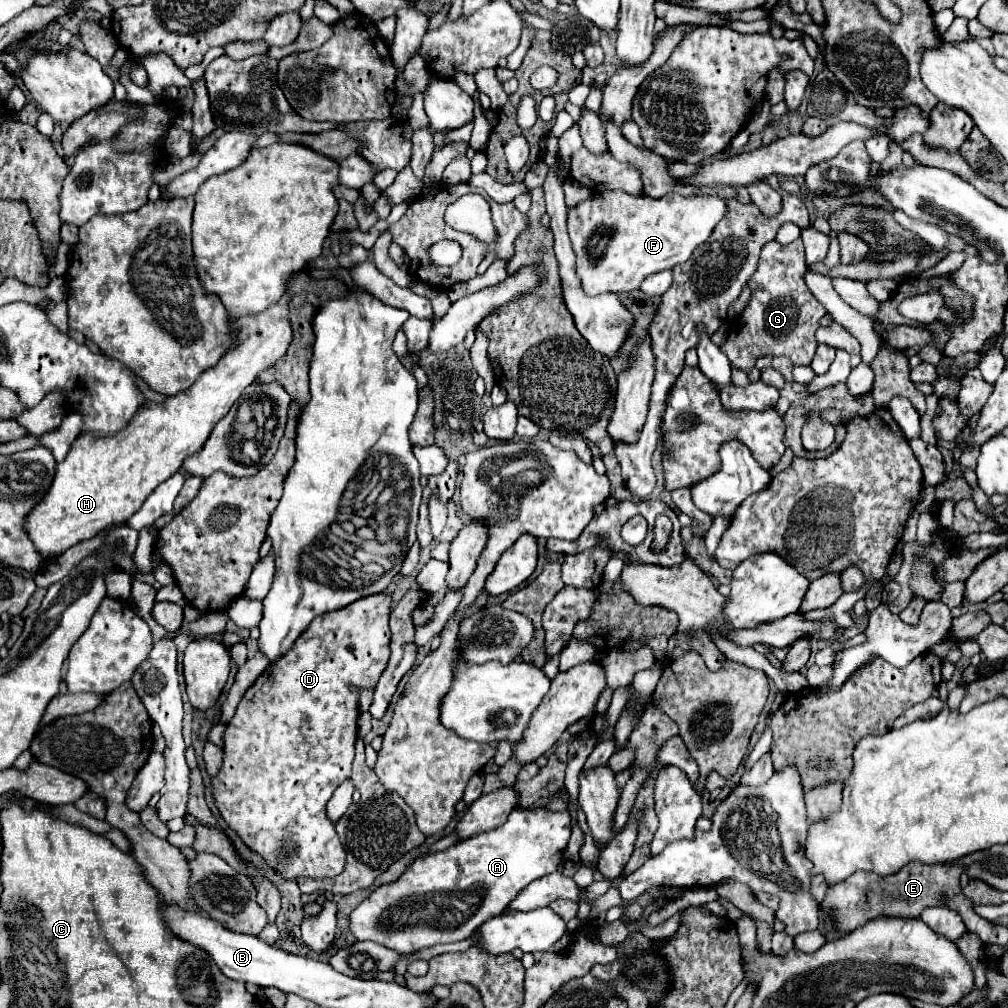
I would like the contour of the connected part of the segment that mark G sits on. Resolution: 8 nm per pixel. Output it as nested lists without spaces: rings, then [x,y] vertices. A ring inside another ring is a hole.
[[[801,239],[789,245],[779,245],[777,241],[771,241],[763,247],[759,267],[749,279],[753,295],[739,315],[737,323],[729,331],[727,341],[721,345],[731,365],[749,371],[751,367],[755,367],[755,361],[761,355],[783,355],[789,357],[793,365],[811,365],[817,349],[815,331],[819,329],[821,319],[827,311],[807,289],[803,279],[805,273],[807,263]]]

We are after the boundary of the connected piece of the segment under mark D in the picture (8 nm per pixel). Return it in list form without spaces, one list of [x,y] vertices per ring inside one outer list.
[[[377,593],[377,595],[369,595],[369,597],[361,597],[361,599],[353,601],[349,607],[343,607],[343,609],[337,609],[333,613],[327,613],[327,615],[313,619],[313,623],[305,629],[305,633],[299,635],[293,649],[289,653],[285,653],[283,657],[279,657],[275,663],[271,663],[265,669],[265,673],[261,677],[257,677],[257,681],[247,689],[247,693],[243,695],[233,719],[229,721],[229,725],[225,729],[223,765],[221,765],[219,773],[211,779],[211,793],[213,793],[213,799],[215,799],[215,807],[219,809],[225,823],[239,833],[241,841],[251,851],[261,855],[265,859],[265,863],[271,869],[275,869],[287,881],[297,881],[301,877],[311,877],[311,879],[337,877],[345,867],[345,849],[341,847],[341,841],[337,839],[335,825],[329,823],[329,819],[327,819],[325,805],[327,805],[329,797],[333,795],[333,791],[351,775],[351,763],[353,763],[353,757],[355,757],[355,741],[357,741],[359,693],[363,689],[377,685],[377,681],[379,681],[379,677],[381,677],[381,673],[383,673],[383,669],[389,661],[389,655],[391,655],[391,651],[389,651],[389,643],[391,643],[389,605],[391,605],[391,597],[387,593]]]

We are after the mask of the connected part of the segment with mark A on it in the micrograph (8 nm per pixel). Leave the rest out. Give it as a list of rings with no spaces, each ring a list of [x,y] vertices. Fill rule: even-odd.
[[[515,809],[503,825],[455,843],[445,851],[419,857],[397,881],[377,887],[371,897],[351,913],[351,933],[357,937],[357,941],[373,941],[397,953],[415,953],[439,943],[467,939],[485,919],[489,919],[489,915],[501,913],[531,881],[557,871],[571,835],[571,825],[571,813],[567,809]],[[403,909],[411,909],[411,915],[403,917]],[[425,913],[433,913],[433,921],[429,921]]]

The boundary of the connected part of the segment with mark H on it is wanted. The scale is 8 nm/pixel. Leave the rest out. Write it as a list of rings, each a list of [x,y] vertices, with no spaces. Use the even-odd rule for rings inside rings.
[[[285,293],[277,305],[269,307],[269,311],[263,311],[261,315],[255,317],[233,319],[231,325],[233,331],[239,333],[237,347],[233,347],[227,355],[223,355],[215,367],[203,371],[203,375],[193,383],[193,387],[173,397],[165,397],[165,403],[153,403],[153,401],[145,403],[145,407],[141,407],[141,411],[133,417],[133,423],[129,423],[129,427],[125,427],[125,431],[121,431],[117,439],[97,439],[97,443],[93,443],[93,439],[73,441],[73,447],[69,449],[65,461],[57,465],[57,473],[53,477],[49,491],[39,501],[39,505],[35,505],[33,511],[29,511],[29,515],[25,517],[25,533],[29,535],[35,551],[43,559],[57,557],[65,553],[69,547],[77,545],[79,541],[91,539],[103,529],[109,529],[111,525],[127,523],[129,517],[135,511],[139,511],[147,495],[159,483],[177,473],[187,455],[193,455],[203,447],[217,421],[229,413],[231,405],[239,399],[243,389],[255,381],[257,373],[273,367],[277,359],[285,355],[289,339],[293,337],[289,323],[289,295]]]

